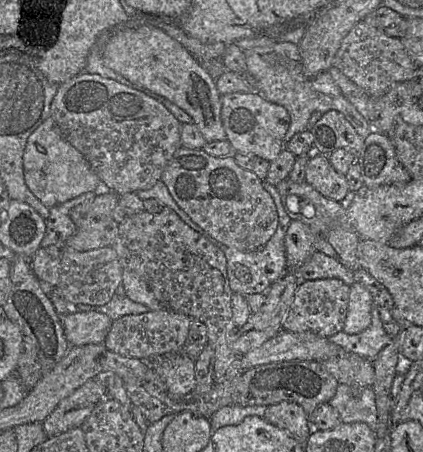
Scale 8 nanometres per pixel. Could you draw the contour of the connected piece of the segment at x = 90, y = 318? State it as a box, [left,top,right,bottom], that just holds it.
[63,310,113,346]

